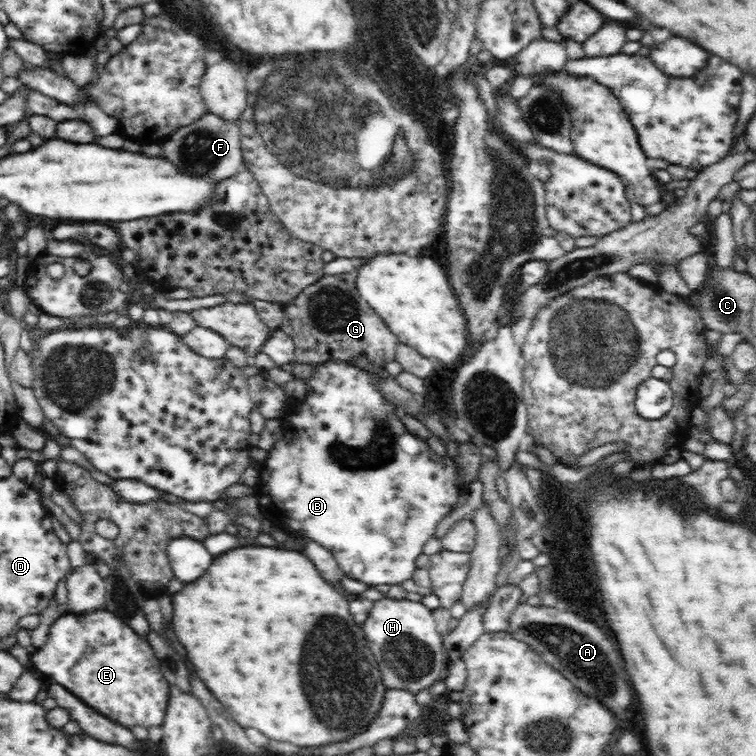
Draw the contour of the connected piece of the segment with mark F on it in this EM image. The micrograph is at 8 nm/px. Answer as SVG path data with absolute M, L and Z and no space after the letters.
M206 112L202 119L172 134L161 146L162 158L174 162L176 170L190 176L208 176L214 183L232 178L244 170L240 122L226 121L211 112Z

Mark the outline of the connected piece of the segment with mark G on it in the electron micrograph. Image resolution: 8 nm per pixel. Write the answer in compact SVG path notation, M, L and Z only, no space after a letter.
M356 271L324 275L316 284L302 288L298 296L285 302L285 318L280 328L294 341L296 361L319 365L330 359L353 362L364 356L368 362L384 367L387 362L395 360L399 338L359 296L356 275Z

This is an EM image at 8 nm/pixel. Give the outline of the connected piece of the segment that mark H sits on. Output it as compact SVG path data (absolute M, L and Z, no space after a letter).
M384 595L382 600L374 602L374 608L364 622L364 634L387 689L418 694L420 690L447 678L449 660L445 640L438 633L432 613L421 602L411 602L406 598L391 600Z

